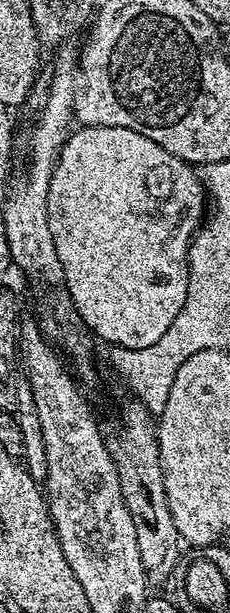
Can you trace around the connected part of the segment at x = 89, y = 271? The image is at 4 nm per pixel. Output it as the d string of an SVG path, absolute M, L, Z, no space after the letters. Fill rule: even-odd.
M86 128L73 131L64 141L54 161L52 177L48 186L48 225L54 238L54 250L58 250L58 262L62 262L64 271L64 288L70 294L78 314L84 319L93 337L102 339L108 346L118 348L145 348L154 346L166 330L178 318L188 293L188 247L192 238L201 227L206 216L206 189L198 175L197 169L185 160L179 160L174 154L162 150L158 142L125 128Z

